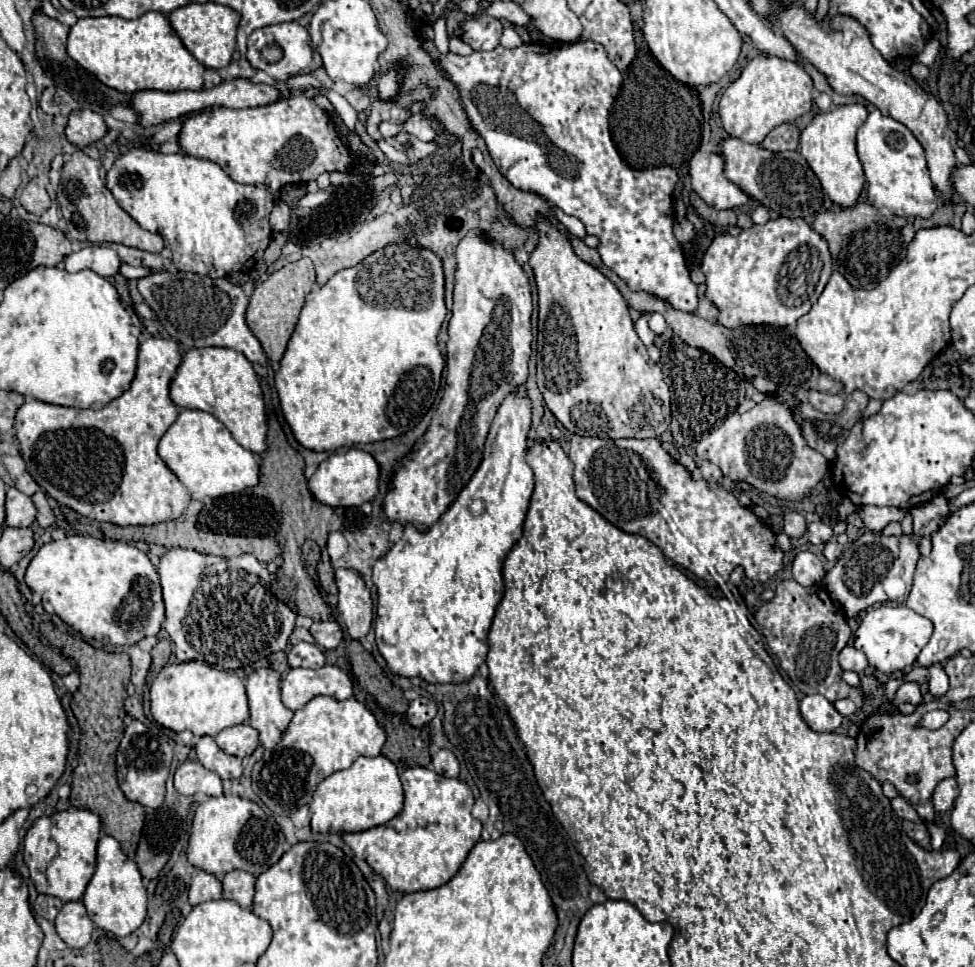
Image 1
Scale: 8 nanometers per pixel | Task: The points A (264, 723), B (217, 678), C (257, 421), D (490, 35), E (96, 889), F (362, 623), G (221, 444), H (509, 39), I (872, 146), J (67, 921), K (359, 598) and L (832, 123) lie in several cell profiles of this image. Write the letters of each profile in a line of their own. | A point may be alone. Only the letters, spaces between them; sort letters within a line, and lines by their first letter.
A
B
C
D
E
F K
G
H
I
J
L

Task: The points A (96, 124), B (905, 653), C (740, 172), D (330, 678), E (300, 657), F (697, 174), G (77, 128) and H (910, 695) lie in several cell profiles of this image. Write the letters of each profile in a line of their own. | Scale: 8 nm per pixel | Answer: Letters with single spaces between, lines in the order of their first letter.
A G
B
C
D
E
F
H

